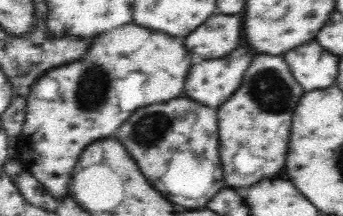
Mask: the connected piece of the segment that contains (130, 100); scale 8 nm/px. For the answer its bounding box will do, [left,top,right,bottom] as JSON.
[19,24,193,199]

